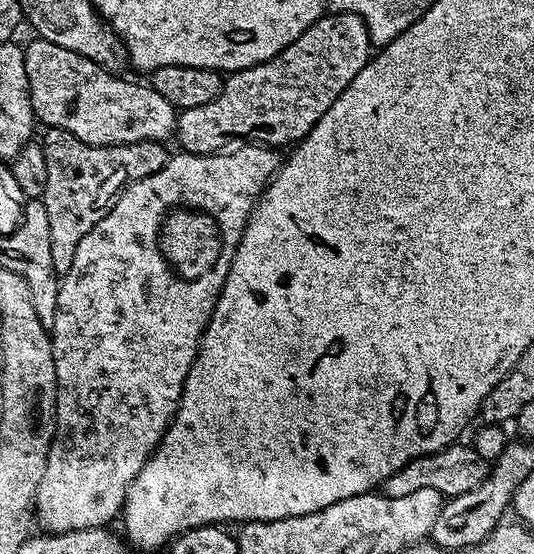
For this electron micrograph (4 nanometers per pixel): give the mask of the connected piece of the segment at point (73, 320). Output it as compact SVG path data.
M246 144L231 150L222 152L213 152L210 156L199 156L193 152L185 152L183 150L169 155L166 166L162 166L162 170L158 170L154 174L150 174L141 180L135 180L133 184L128 185L119 196L116 197L116 204L106 214L106 218L102 218L102 222L98 222L98 226L94 226L94 230L90 230L90 234L86 234L82 238L82 242L78 242L78 250L74 250L74 262L70 266L70 270L64 276L59 277L60 289L58 290L58 310L54 314L54 326L50 329L52 338L52 349L54 350L54 370L56 371L56 429L54 430L54 438L50 446L50 454L46 458L46 470L42 473L42 482L38 482L38 494L34 505L34 516L40 524L45 533L53 534L56 532L73 532L74 530L90 530L91 528L106 528L113 522L112 519L119 517L124 510L124 503L126 502L126 494L130 490L130 486L134 482L134 478L138 478L138 474L142 470L142 466L146 466L146 462L154 454L154 450L160 445L160 439L163 438L164 432L172 424L172 419L176 416L176 411L180 405L182 398L182 390L186 378L190 374L190 366L194 362L194 358L200 349L200 339L204 336L206 326L210 322L210 318L214 314L214 306L220 297L222 286L226 282L226 274L230 274L230 266L234 262L234 254L240 245L240 239L244 236L244 227L250 218L252 208L256 205L257 197L260 193L268 187L268 181L272 179L280 170L282 163L281 157L276 157L277 149L272 146L265 146L263 144Z

